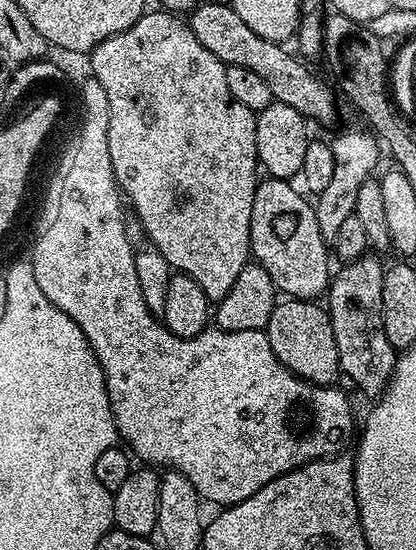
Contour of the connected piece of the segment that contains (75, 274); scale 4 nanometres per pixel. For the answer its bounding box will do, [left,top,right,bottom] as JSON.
[29,78,355,506]

